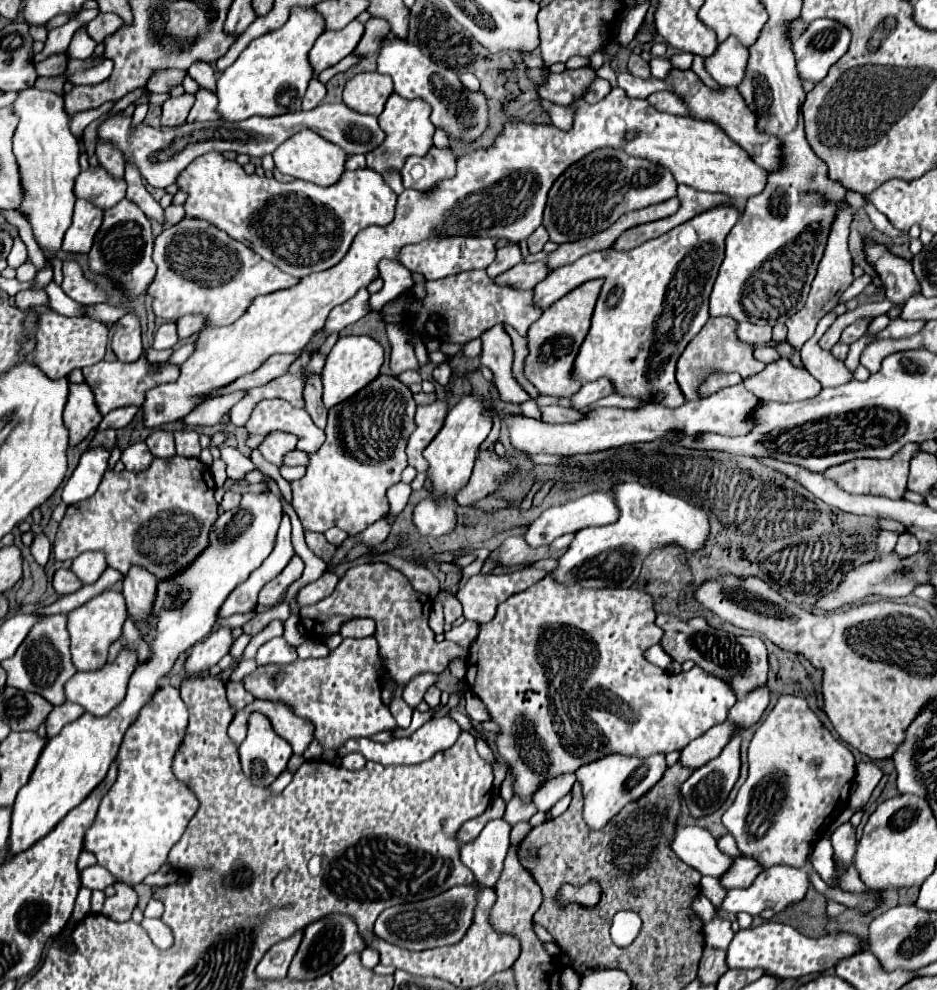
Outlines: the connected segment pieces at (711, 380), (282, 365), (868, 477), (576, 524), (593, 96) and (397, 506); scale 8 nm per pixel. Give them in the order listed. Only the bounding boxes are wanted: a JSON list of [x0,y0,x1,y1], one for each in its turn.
[[699,373,743,398],[218,355,298,395],[824,443,918,499],[524,491,618,547],[584,77,612,104],[388,483,412,515]]

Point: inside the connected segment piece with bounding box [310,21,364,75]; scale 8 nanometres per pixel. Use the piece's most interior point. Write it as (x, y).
(332, 46)

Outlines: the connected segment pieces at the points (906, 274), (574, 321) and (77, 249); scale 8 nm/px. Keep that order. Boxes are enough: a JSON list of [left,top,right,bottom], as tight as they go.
[[864,237,920,305],[524,279,602,397],[62,201,102,253]]

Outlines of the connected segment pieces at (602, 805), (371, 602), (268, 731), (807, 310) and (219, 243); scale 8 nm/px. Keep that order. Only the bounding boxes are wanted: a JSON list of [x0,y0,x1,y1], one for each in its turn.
[[576,753,666,829],[300,563,468,683],[240,713,292,787],[786,203,854,367],[148,217,298,327]]

